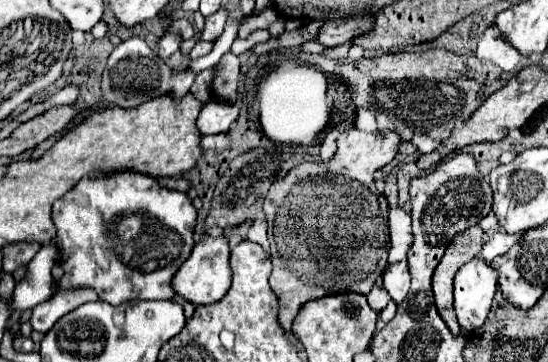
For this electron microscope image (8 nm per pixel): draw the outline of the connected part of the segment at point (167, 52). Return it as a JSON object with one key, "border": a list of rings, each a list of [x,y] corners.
{"border":[[[165,31],[163,37],[159,39],[159,57],[163,59],[171,57],[175,51],[179,51],[179,47],[181,47],[181,35],[173,31]]]}

